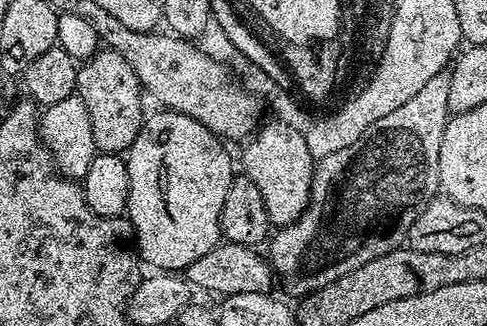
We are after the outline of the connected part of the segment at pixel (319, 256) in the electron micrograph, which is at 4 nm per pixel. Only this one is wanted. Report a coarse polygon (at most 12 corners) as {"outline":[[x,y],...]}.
{"outline":[[452,70],[316,164],[267,243],[304,297],[406,242],[439,191]]}

